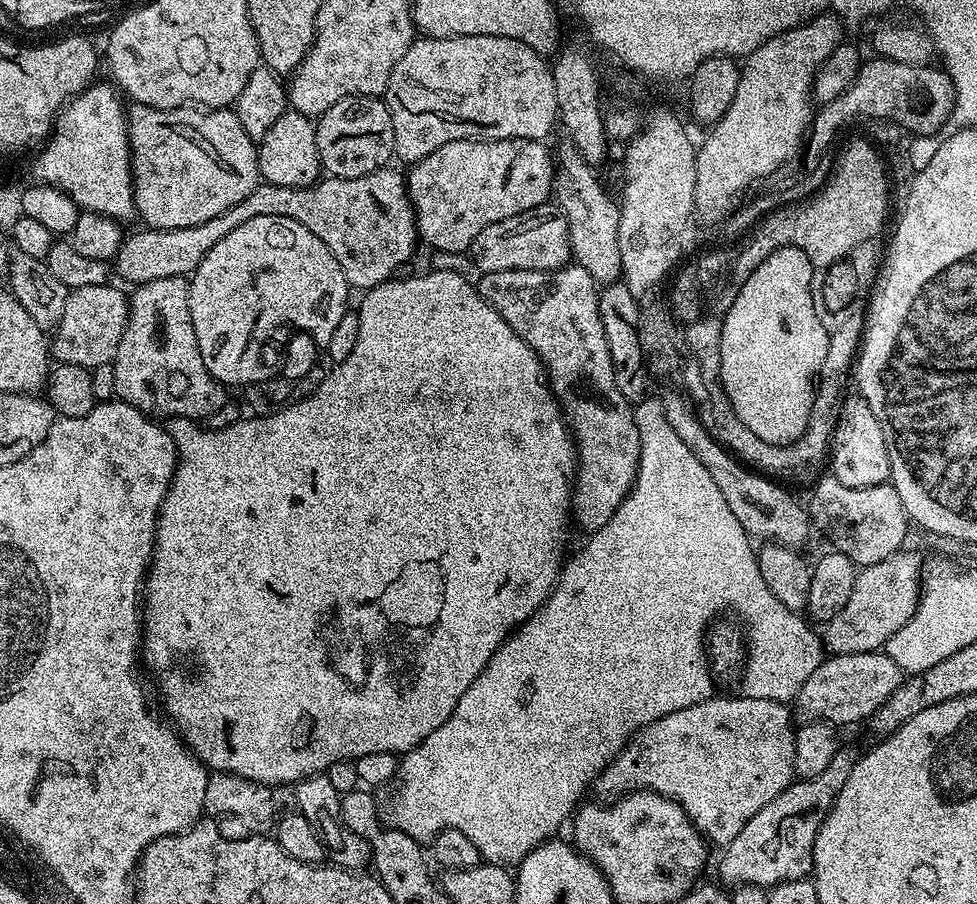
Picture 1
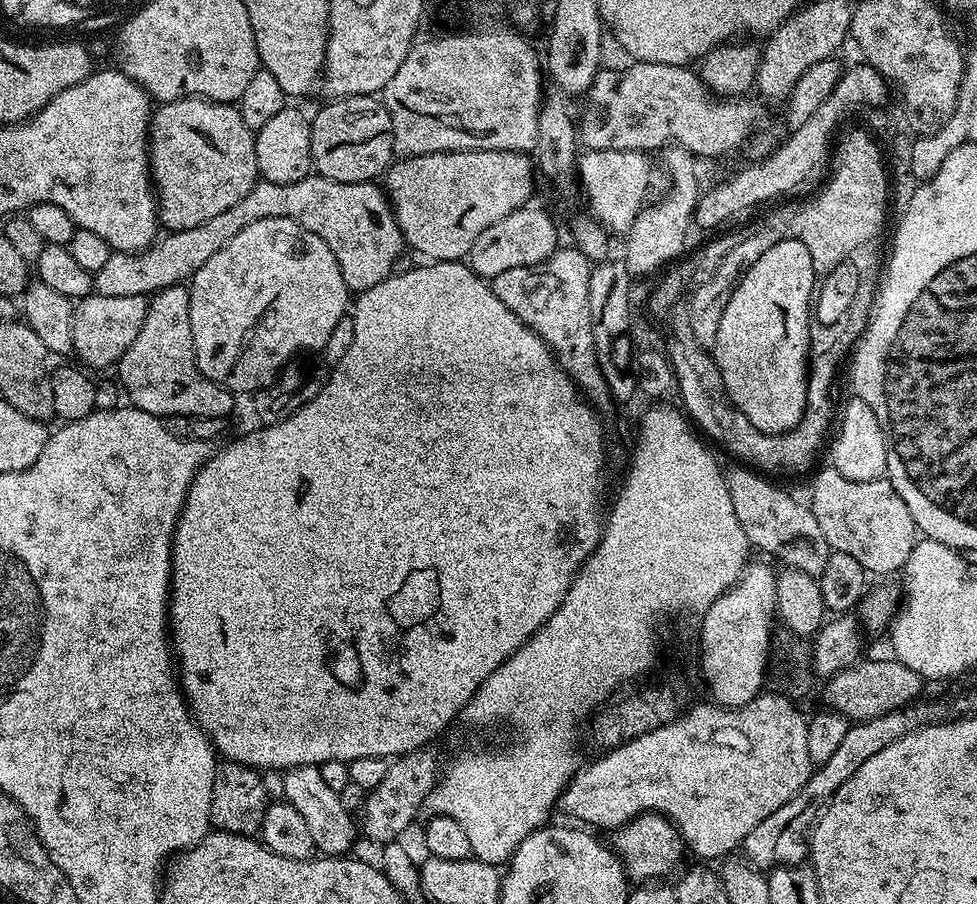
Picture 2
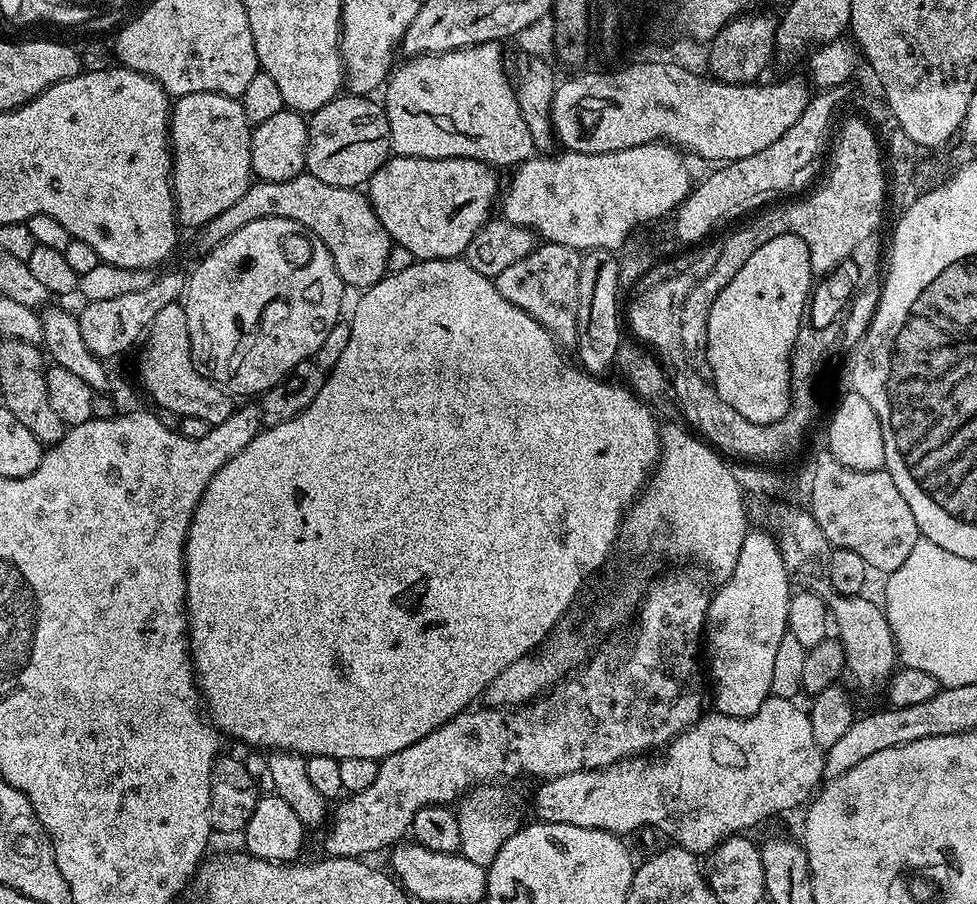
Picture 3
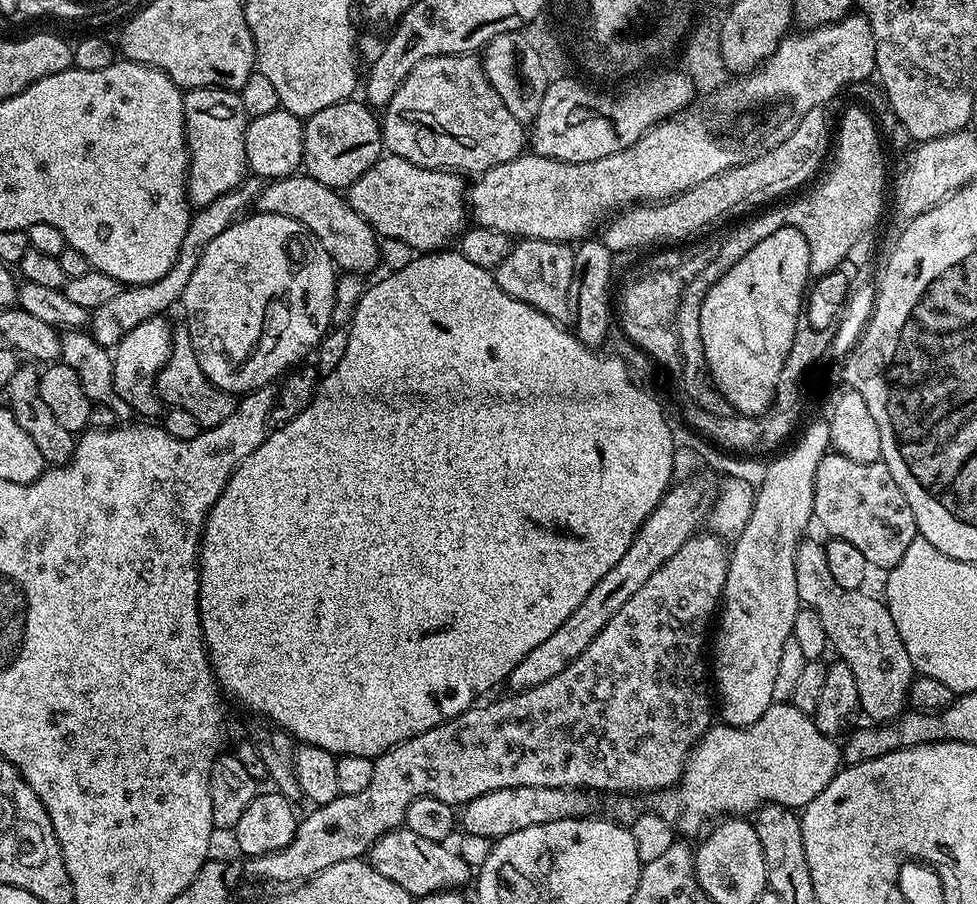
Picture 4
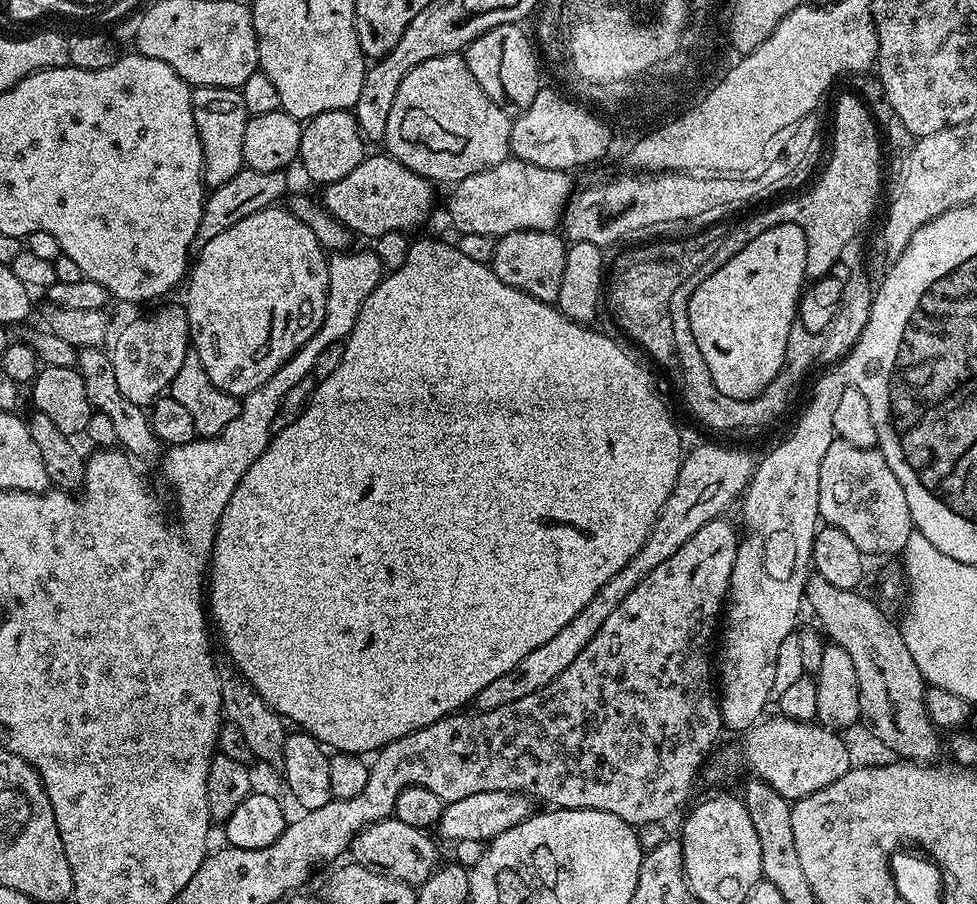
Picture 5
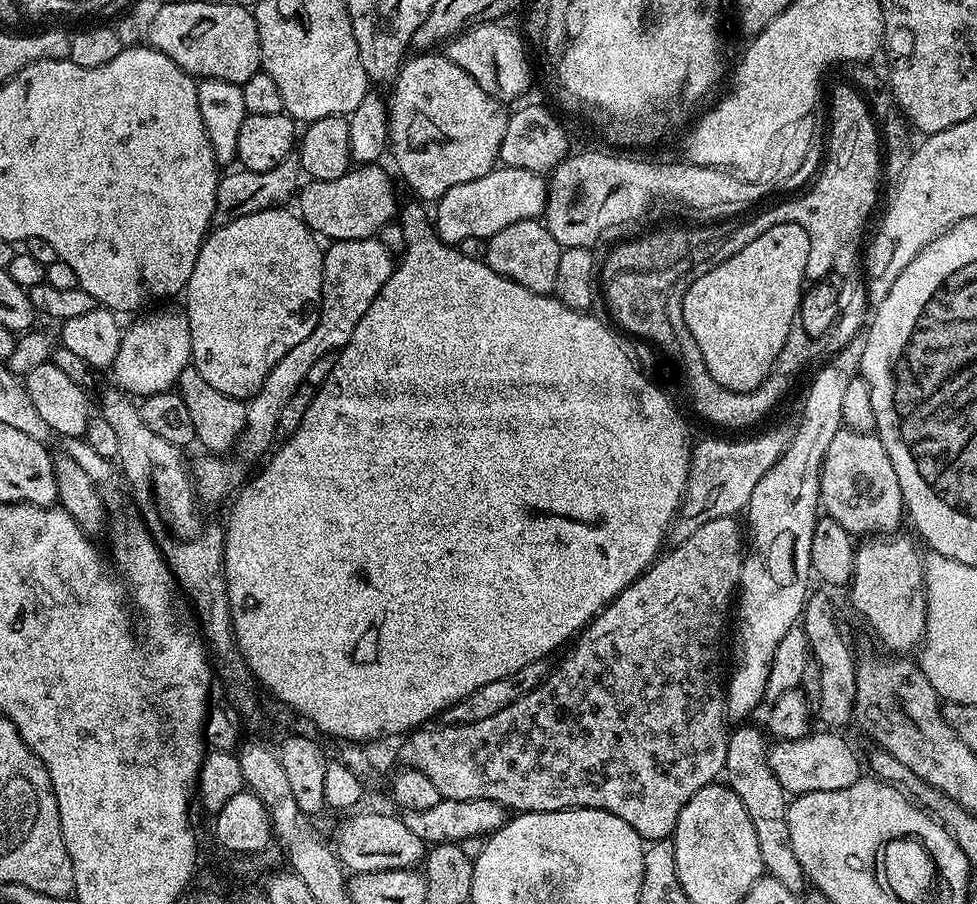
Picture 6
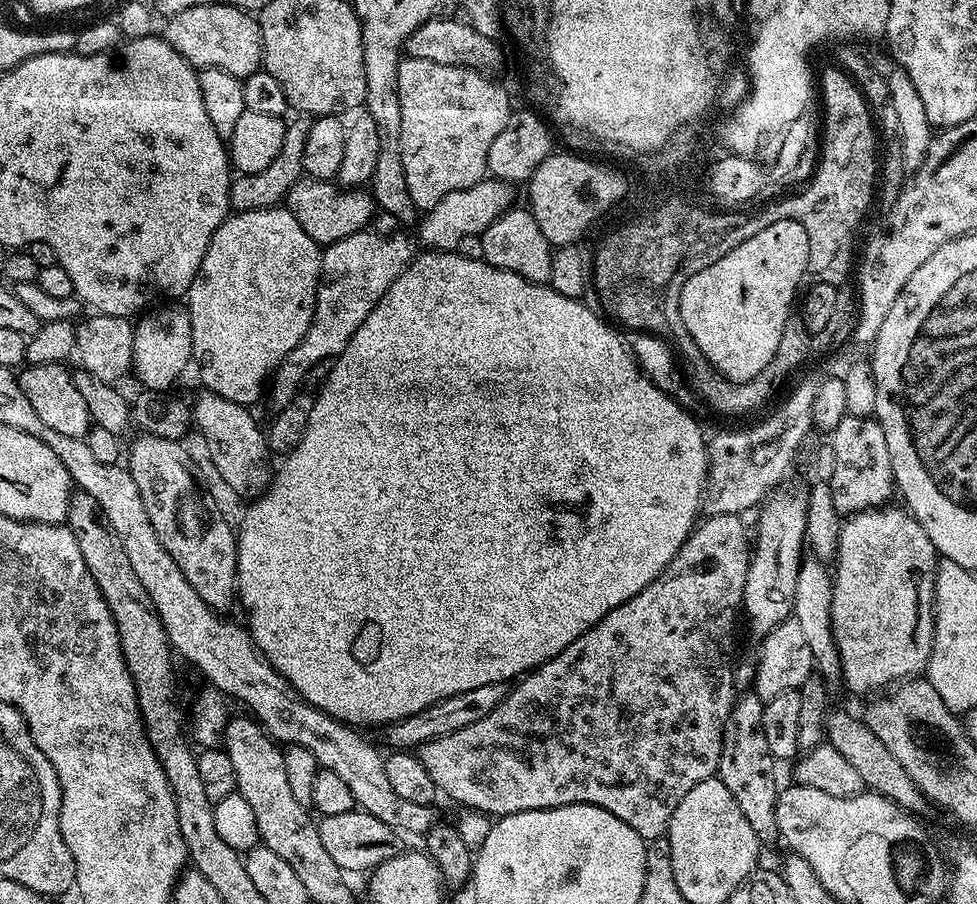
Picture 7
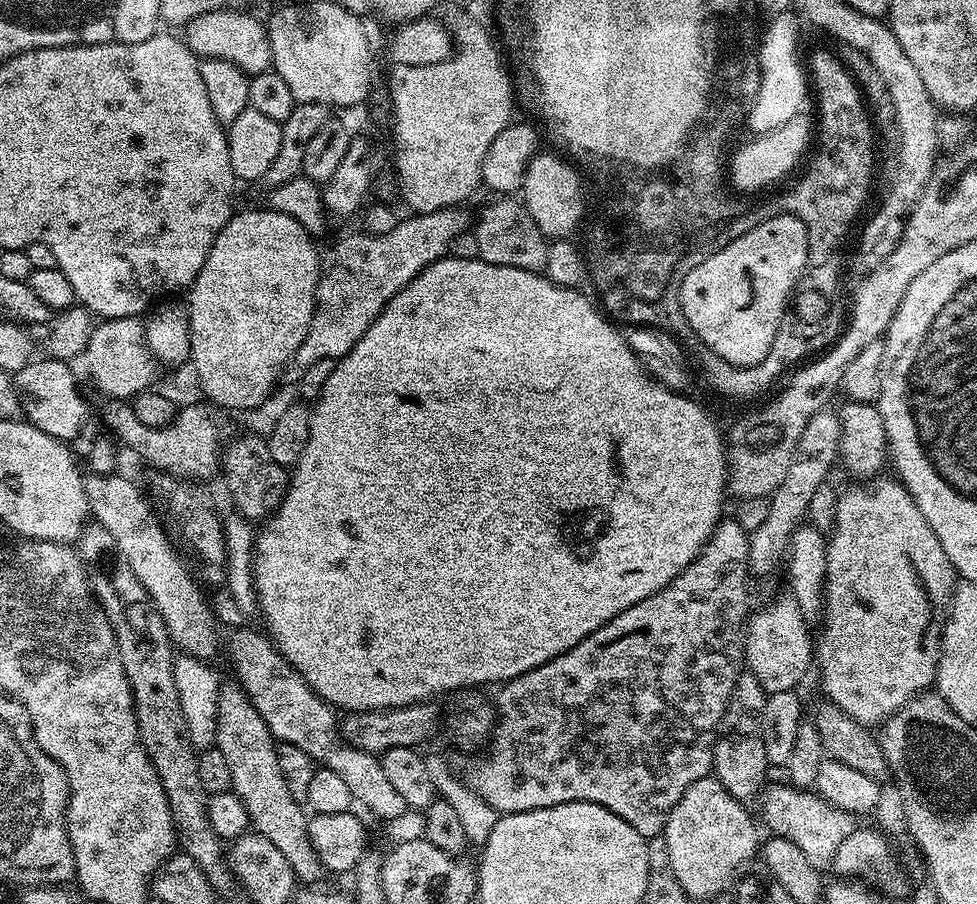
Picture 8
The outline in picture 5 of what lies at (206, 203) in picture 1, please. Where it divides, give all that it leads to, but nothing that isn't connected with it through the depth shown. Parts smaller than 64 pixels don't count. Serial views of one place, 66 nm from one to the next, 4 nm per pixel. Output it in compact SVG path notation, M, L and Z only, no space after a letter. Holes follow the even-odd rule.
M193 87L192 109L202 142L204 182L209 189L214 189L222 186L222 182L230 182L230 178L234 178L234 174L238 174L245 167L242 137L246 135L246 126L250 119L246 102L242 102L242 94L234 88Z

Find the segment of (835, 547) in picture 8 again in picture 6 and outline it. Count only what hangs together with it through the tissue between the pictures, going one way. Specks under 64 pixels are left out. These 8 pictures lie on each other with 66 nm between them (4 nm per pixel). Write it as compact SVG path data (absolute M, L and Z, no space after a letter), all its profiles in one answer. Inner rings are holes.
M873 535L855 549L852 557L852 608L892 654L908 654L924 639L927 622L927 592L924 589L924 562L911 535Z

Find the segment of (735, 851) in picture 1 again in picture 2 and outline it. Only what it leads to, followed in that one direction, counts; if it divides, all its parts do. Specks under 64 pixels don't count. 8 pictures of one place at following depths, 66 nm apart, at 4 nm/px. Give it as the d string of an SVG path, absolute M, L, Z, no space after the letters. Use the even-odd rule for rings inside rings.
M924 698L919 702L907 704L904 708L890 710L890 714L855 721L846 730L846 735L834 750L833 756L818 765L812 777L806 782L806 786L802 786L802 790L798 790L798 794L794 794L790 802L778 806L778 810L762 818L762 822L758 822L758 826L754 826L750 834L746 834L742 845L743 859L753 868L761 870L805 863L810 856L810 837L816 817L824 811L828 801L842 786L842 782L846 782L846 778L850 778L850 774L854 774L854 770L858 770L862 762L874 758L878 750L884 750L886 746L890 746L890 742L898 742L898 738L910 734L916 728L921 728L923 724L943 721L949 715L947 712L948 708L942 701Z

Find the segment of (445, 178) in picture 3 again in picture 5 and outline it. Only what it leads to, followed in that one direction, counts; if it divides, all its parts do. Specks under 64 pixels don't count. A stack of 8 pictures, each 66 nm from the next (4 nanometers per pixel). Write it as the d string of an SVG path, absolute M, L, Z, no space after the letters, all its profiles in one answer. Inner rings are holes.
M368 154L365 155L362 163L354 166L354 170L350 170L350 174L346 174L346 178L338 178L338 182L323 185L322 207L337 222L344 225L349 233L357 232L360 236L375 238L390 230L413 230L412 228L418 227L432 212L432 188L434 188L433 181L427 180L425 176L414 174L409 168L402 166L402 162L392 159L391 156Z

